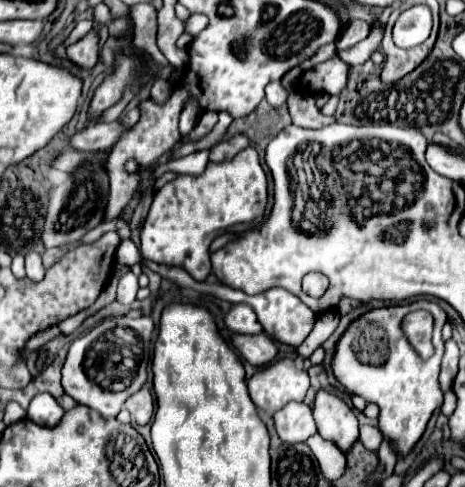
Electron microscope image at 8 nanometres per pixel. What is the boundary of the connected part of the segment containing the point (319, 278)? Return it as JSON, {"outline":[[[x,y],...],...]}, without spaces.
{"outline":[[[306,274],[302,280],[302,288],[306,294],[320,298],[328,288],[328,278],[324,274]]]}

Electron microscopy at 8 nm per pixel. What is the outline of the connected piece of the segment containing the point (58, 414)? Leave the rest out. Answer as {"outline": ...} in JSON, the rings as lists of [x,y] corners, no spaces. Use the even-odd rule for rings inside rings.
{"outline":[[[38,394],[28,406],[28,418],[40,426],[56,426],[62,418],[62,406],[50,394]]]}

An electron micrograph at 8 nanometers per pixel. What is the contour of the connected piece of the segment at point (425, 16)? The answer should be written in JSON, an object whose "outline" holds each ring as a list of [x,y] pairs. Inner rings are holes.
{"outline":[[[416,4],[404,10],[394,24],[394,42],[400,48],[422,44],[432,30],[432,12],[426,4]]]}

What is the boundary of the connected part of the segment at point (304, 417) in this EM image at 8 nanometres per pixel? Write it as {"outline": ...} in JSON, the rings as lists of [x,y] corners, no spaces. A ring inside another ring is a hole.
{"outline":[[[288,402],[274,414],[274,426],[282,442],[306,442],[316,432],[312,408],[304,402]]]}

